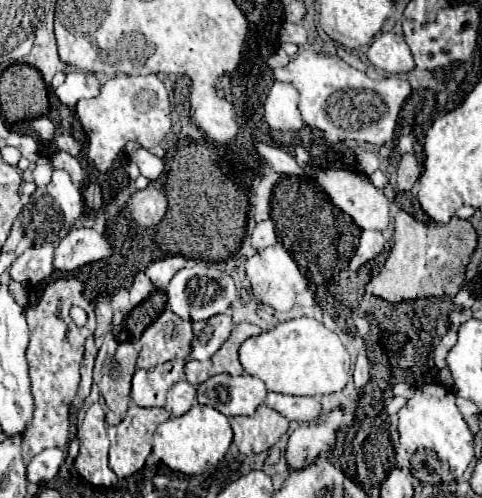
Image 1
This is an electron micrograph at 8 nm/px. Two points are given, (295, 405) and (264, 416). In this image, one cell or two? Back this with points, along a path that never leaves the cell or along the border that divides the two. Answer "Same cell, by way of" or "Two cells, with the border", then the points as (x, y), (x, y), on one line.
Two cells, with the border (264, 404), (271, 407), (271, 409), (275, 409), (275, 411), (278, 411), (279, 413), (281, 413), (281, 415), (284, 415), (290, 422)

